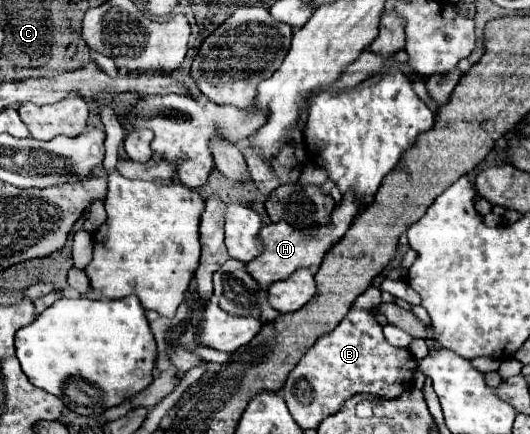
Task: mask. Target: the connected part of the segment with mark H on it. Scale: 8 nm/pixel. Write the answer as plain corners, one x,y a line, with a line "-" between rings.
347,193
347,195
343,195
343,201
339,205
335,205
333,225
329,225
329,229
311,229
309,233
301,233
301,229
293,229
291,225
285,225
285,221
263,227
261,239
265,243
265,251
257,259
247,263
247,271
255,277
255,281
259,281
259,285
263,289
267,289
271,283
287,279
301,267
319,267
323,261
323,255
347,233
347,229
353,223
359,209
361,209
361,201
357,197
353,197
353,193

